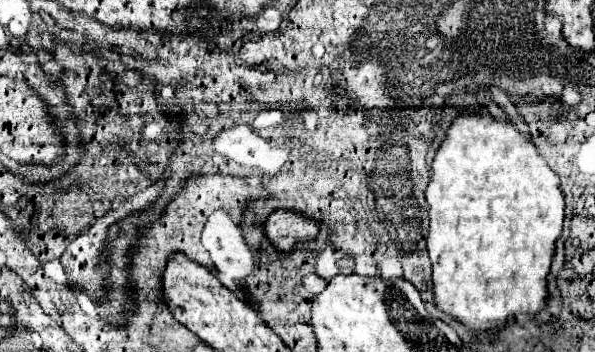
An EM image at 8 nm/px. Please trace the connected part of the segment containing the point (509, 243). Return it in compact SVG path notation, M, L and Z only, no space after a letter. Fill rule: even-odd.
M469 114L469 116L457 116L451 128L447 130L447 136L437 150L437 156L433 160L433 174L431 182L425 190L425 198L429 204L429 236L427 236L427 250L433 264L433 304L451 314L457 322L461 322L473 336L477 334L493 334L505 328L509 318L515 318L517 314L537 314L547 308L549 302L549 290L547 290L547 276L551 270L551 262L555 256L555 244L563 232L563 220L565 220L565 196L559 188L559 176L547 166L543 156L537 152L535 144L525 138L517 126L513 126L509 120L495 120L487 114Z

